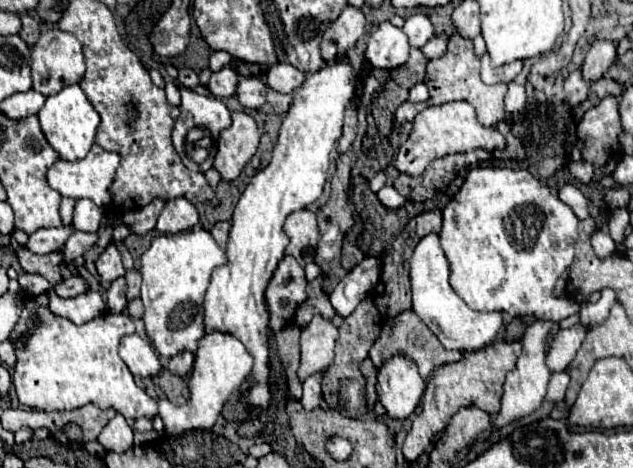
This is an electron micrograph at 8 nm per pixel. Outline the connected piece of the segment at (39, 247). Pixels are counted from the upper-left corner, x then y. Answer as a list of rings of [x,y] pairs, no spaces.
[[[59,227],[59,229],[39,229],[35,231],[29,241],[27,241],[27,249],[31,253],[37,253],[37,255],[47,255],[47,253],[53,253],[57,251],[73,233],[73,227]]]

